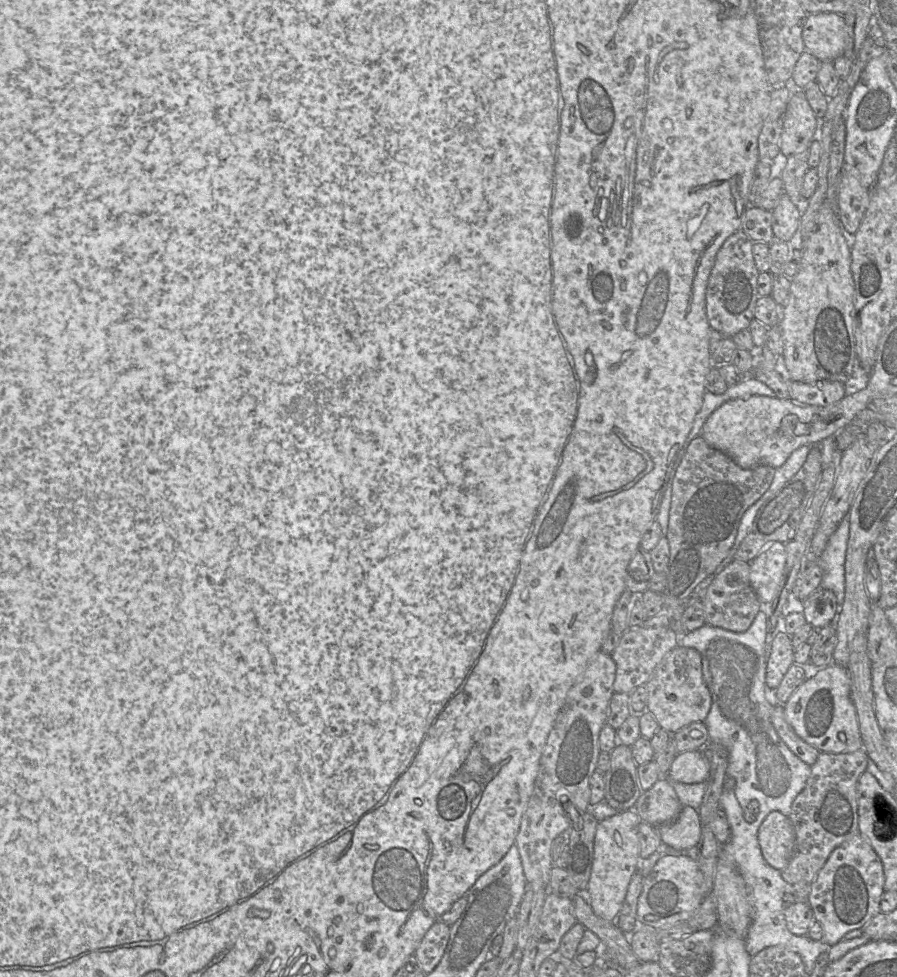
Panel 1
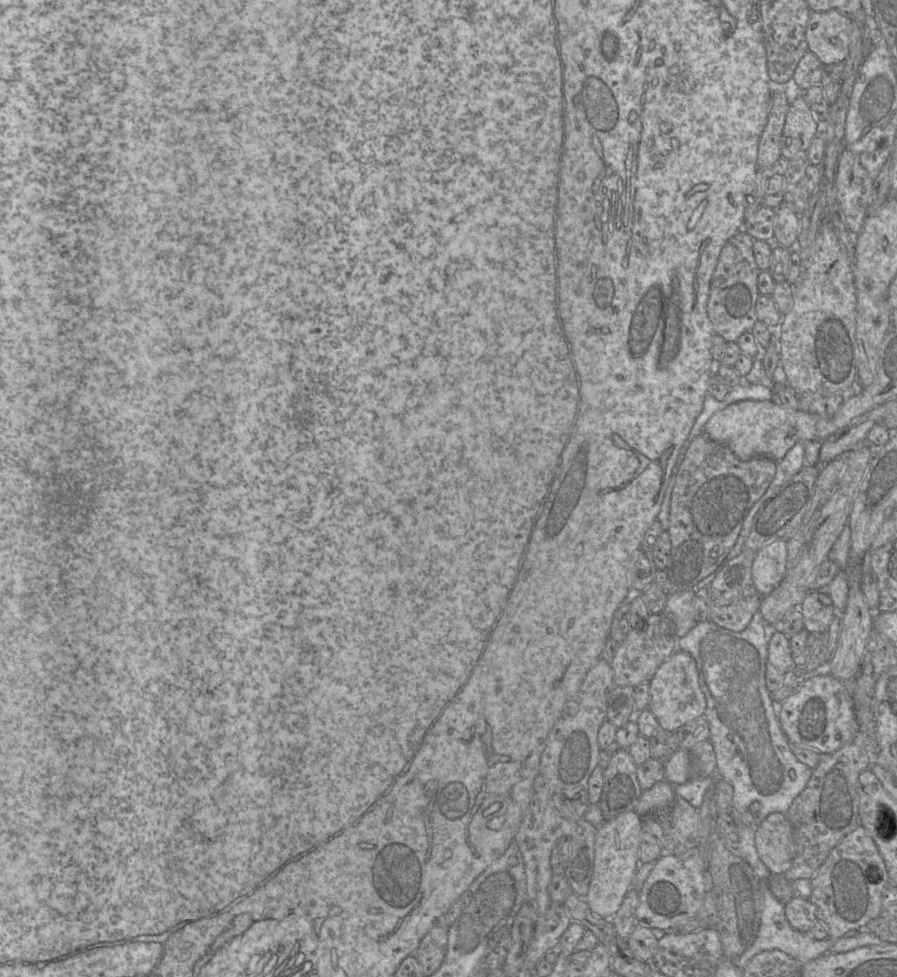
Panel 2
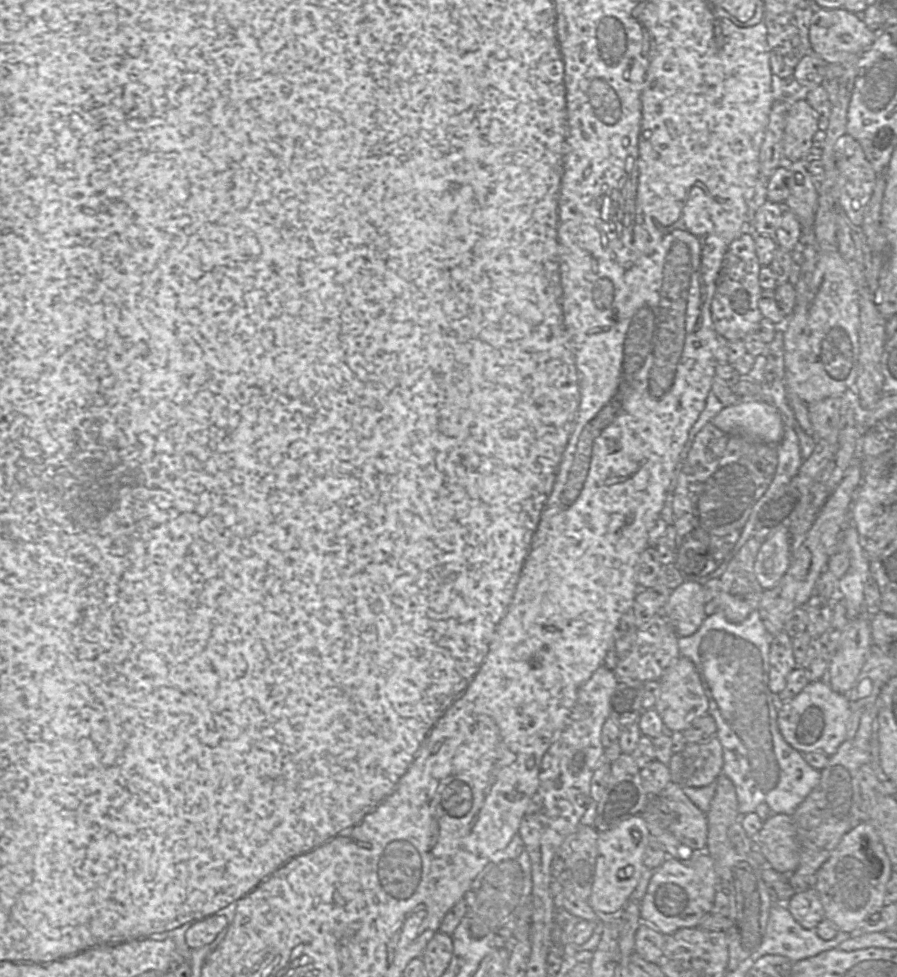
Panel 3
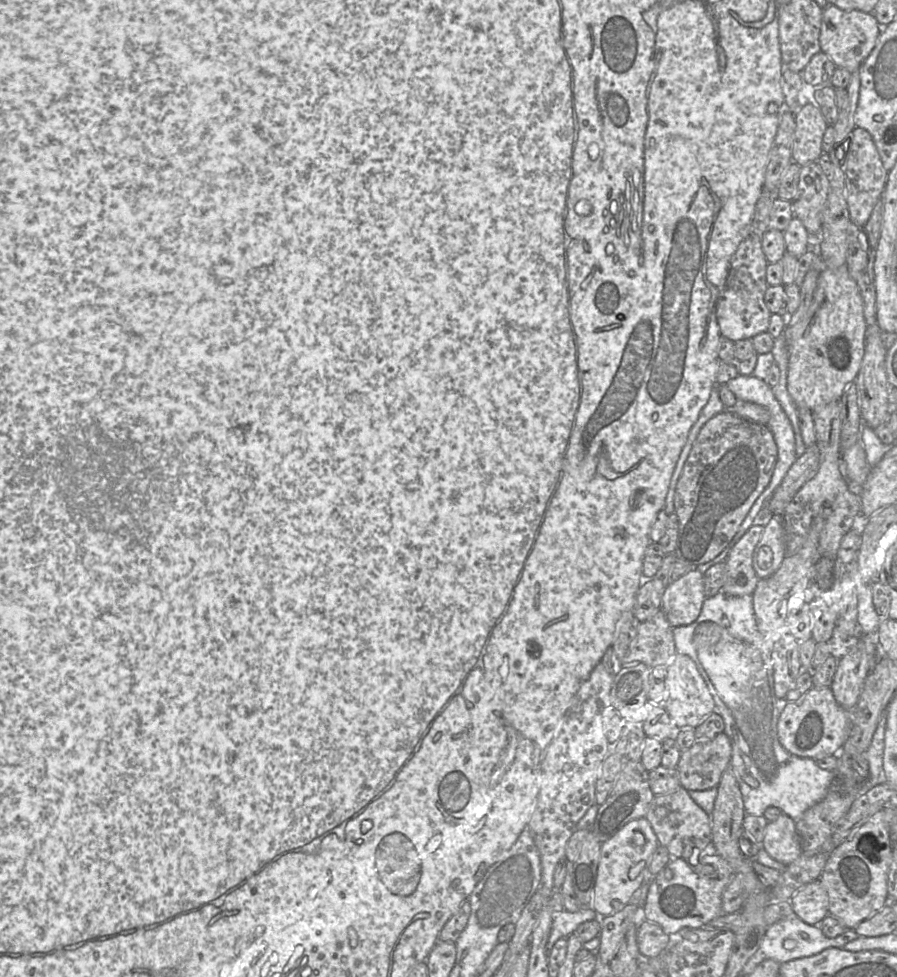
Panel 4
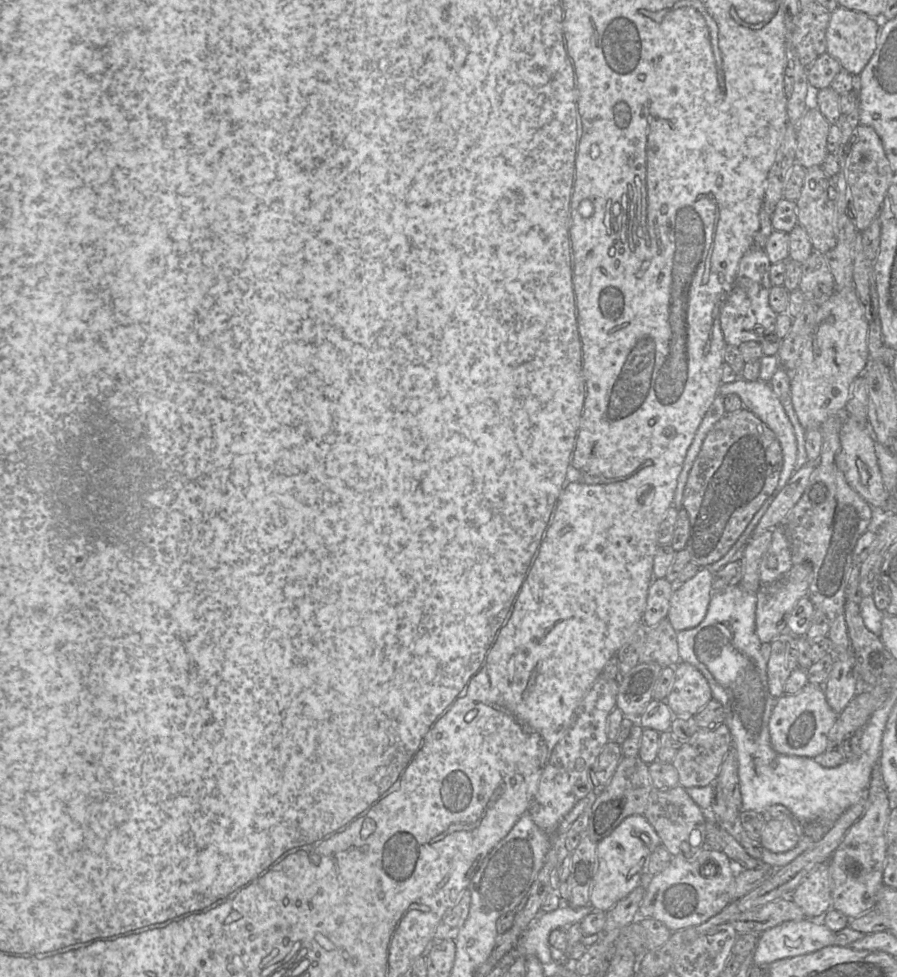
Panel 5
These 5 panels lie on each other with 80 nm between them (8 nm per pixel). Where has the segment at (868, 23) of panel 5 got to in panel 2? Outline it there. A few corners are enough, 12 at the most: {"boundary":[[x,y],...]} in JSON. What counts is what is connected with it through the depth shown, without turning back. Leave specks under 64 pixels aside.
{"boundary":[[811,12],[808,50],[825,66],[843,63],[854,20]]}

